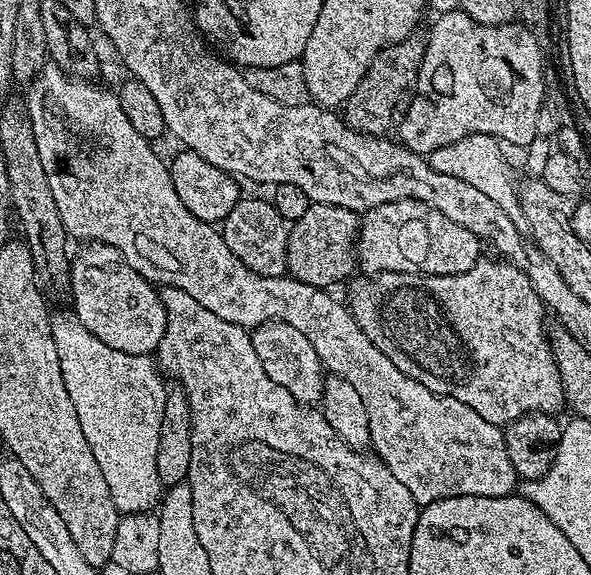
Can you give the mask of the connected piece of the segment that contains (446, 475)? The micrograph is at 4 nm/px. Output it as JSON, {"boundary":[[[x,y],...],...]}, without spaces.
{"boundary":[[[56,64],[44,71],[37,81],[31,81],[26,88],[28,91],[27,95],[25,94],[25,104],[29,113],[29,121],[33,125],[33,141],[37,141],[37,153],[41,156],[41,165],[49,177],[49,186],[55,198],[57,210],[61,213],[61,221],[72,240],[83,239],[79,241],[104,243],[117,249],[123,254],[129,266],[137,269],[137,273],[144,275],[150,283],[163,287],[185,289],[185,293],[189,293],[189,297],[195,298],[199,304],[205,305],[205,309],[209,309],[209,313],[217,313],[217,317],[221,317],[225,321],[233,321],[233,325],[238,327],[254,329],[269,321],[281,321],[293,325],[293,329],[298,329],[309,340],[309,345],[313,345],[313,349],[319,360],[323,362],[324,368],[330,374],[349,381],[349,385],[353,385],[353,389],[357,389],[361,401],[365,401],[365,413],[369,413],[369,433],[371,434],[371,447],[374,454],[386,465],[389,473],[393,473],[393,477],[397,477],[397,481],[401,481],[401,485],[405,485],[405,489],[409,489],[409,493],[413,493],[413,501],[417,501],[420,505],[426,505],[438,499],[457,497],[457,491],[464,491],[464,489],[470,493],[474,492],[477,487],[477,472],[475,473],[475,471],[483,467],[480,462],[482,455],[485,457],[487,465],[494,464],[497,460],[498,464],[511,466],[511,458],[507,452],[507,437],[500,428],[489,425],[489,421],[485,421],[485,417],[481,417],[481,413],[473,413],[473,409],[469,409],[469,405],[464,405],[461,401],[448,395],[433,393],[429,389],[425,389],[425,385],[413,381],[413,377],[405,377],[405,373],[401,373],[401,369],[397,369],[397,365],[393,365],[393,361],[389,361],[389,357],[385,357],[385,353],[381,353],[381,349],[377,349],[377,345],[373,345],[373,341],[369,341],[369,337],[365,337],[361,325],[357,325],[357,321],[351,315],[350,306],[346,302],[338,303],[331,296],[330,290],[305,285],[286,274],[277,277],[258,275],[253,273],[253,269],[249,269],[249,265],[245,265],[237,257],[233,257],[229,245],[225,245],[222,230],[218,226],[201,222],[197,217],[193,217],[193,213],[189,213],[189,209],[185,209],[185,201],[181,201],[181,197],[177,197],[177,189],[175,182],[171,179],[168,164],[162,163],[158,153],[151,148],[154,146],[148,139],[137,133],[132,125],[129,125],[129,120],[125,117],[124,110],[121,109],[118,94],[114,90],[110,91],[107,87],[98,87],[99,85],[98,82],[89,79],[74,79],[71,75],[64,75],[63,70]]]}

